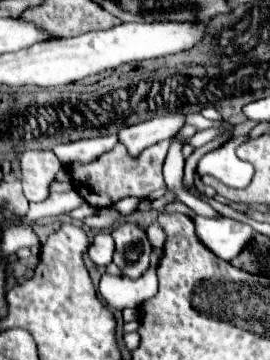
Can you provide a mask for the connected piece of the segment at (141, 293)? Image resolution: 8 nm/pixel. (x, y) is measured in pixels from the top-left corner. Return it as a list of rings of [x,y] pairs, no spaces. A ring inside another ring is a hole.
[[[148,268],[140,278],[124,278],[124,276],[110,276],[102,274],[98,292],[106,300],[108,306],[116,310],[124,308],[138,308],[144,300],[152,298],[158,292],[156,268]]]

